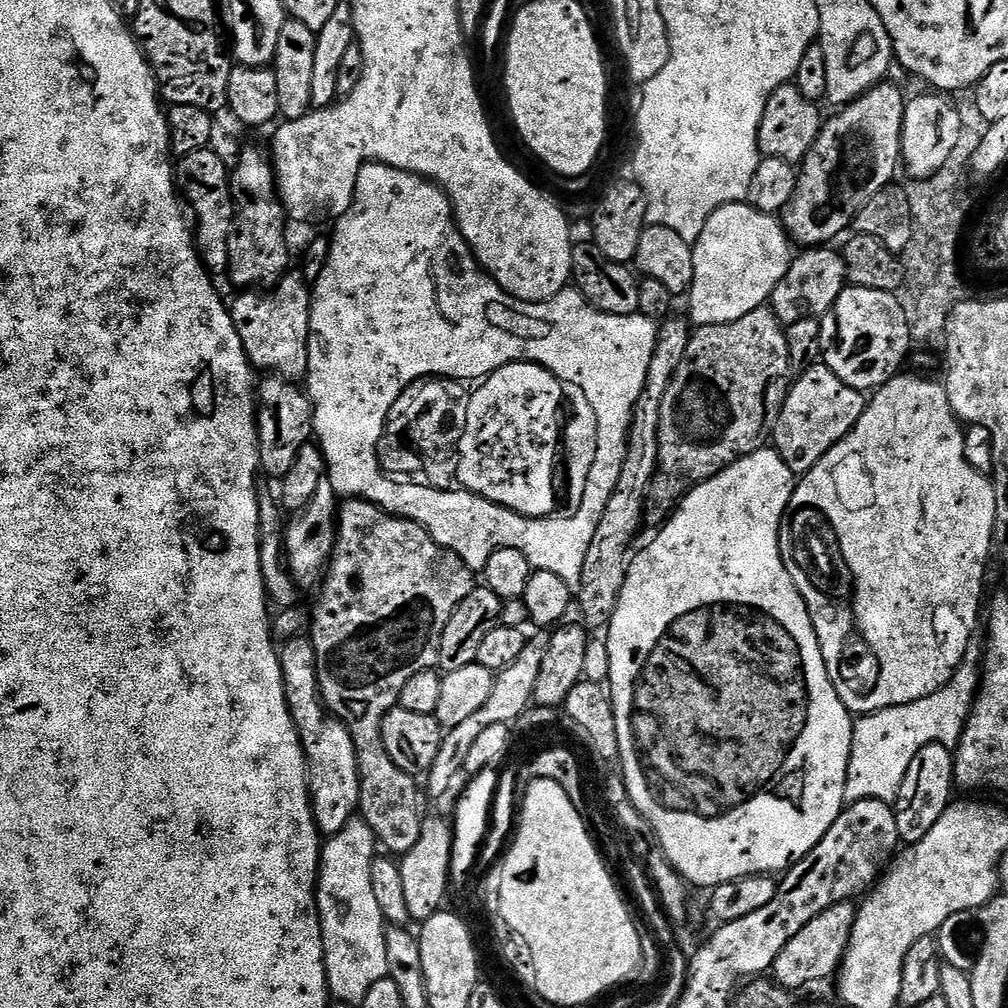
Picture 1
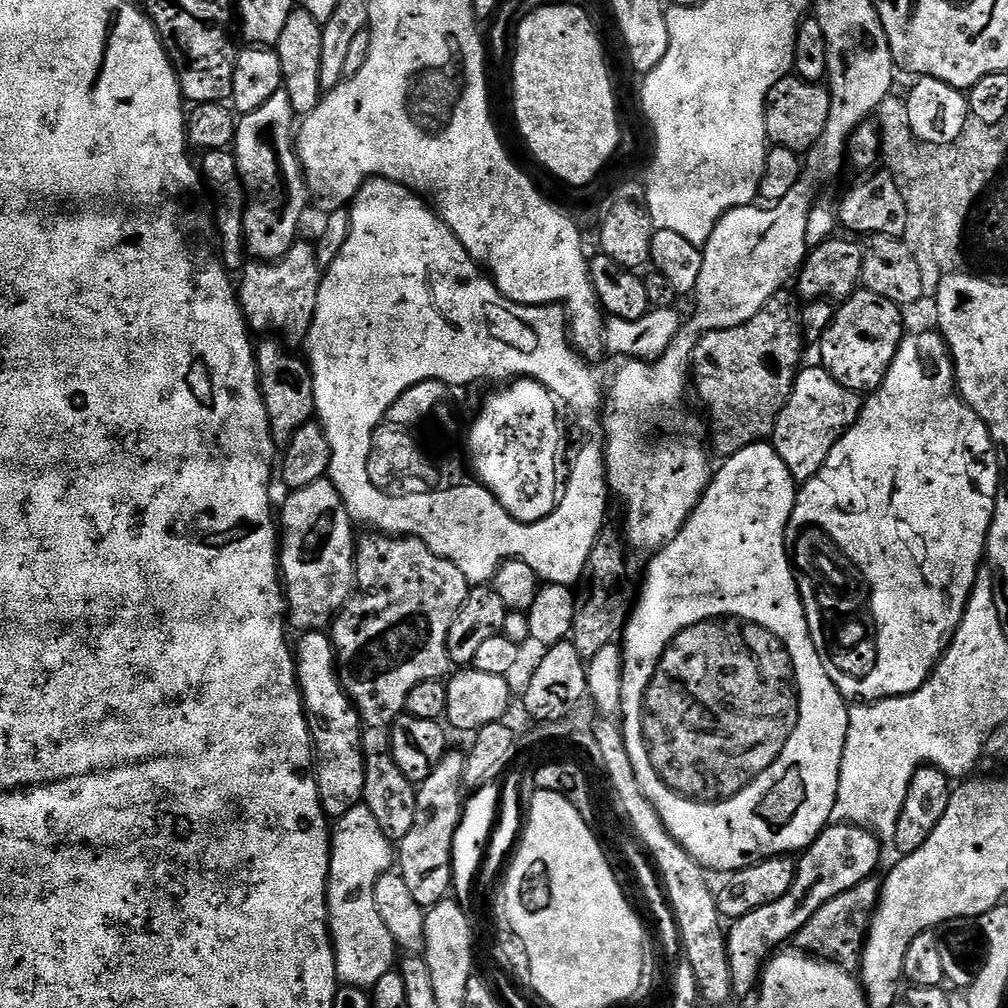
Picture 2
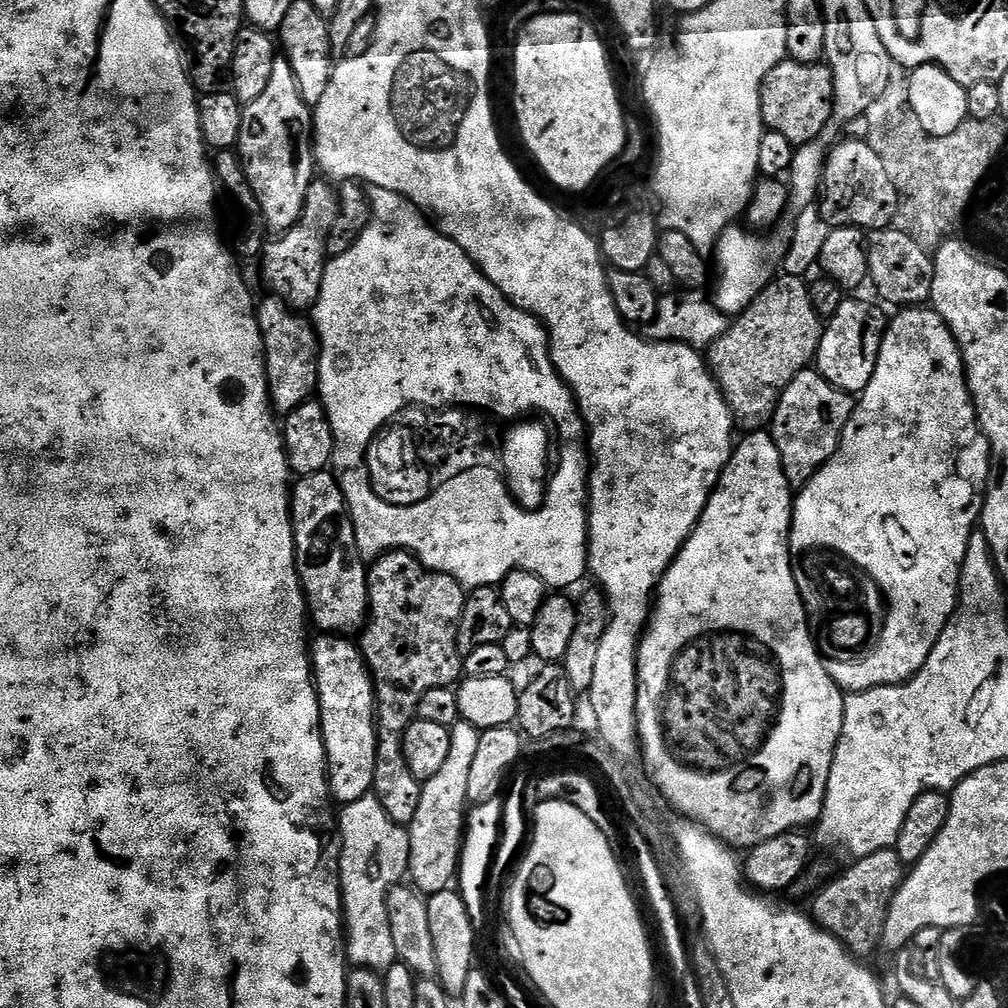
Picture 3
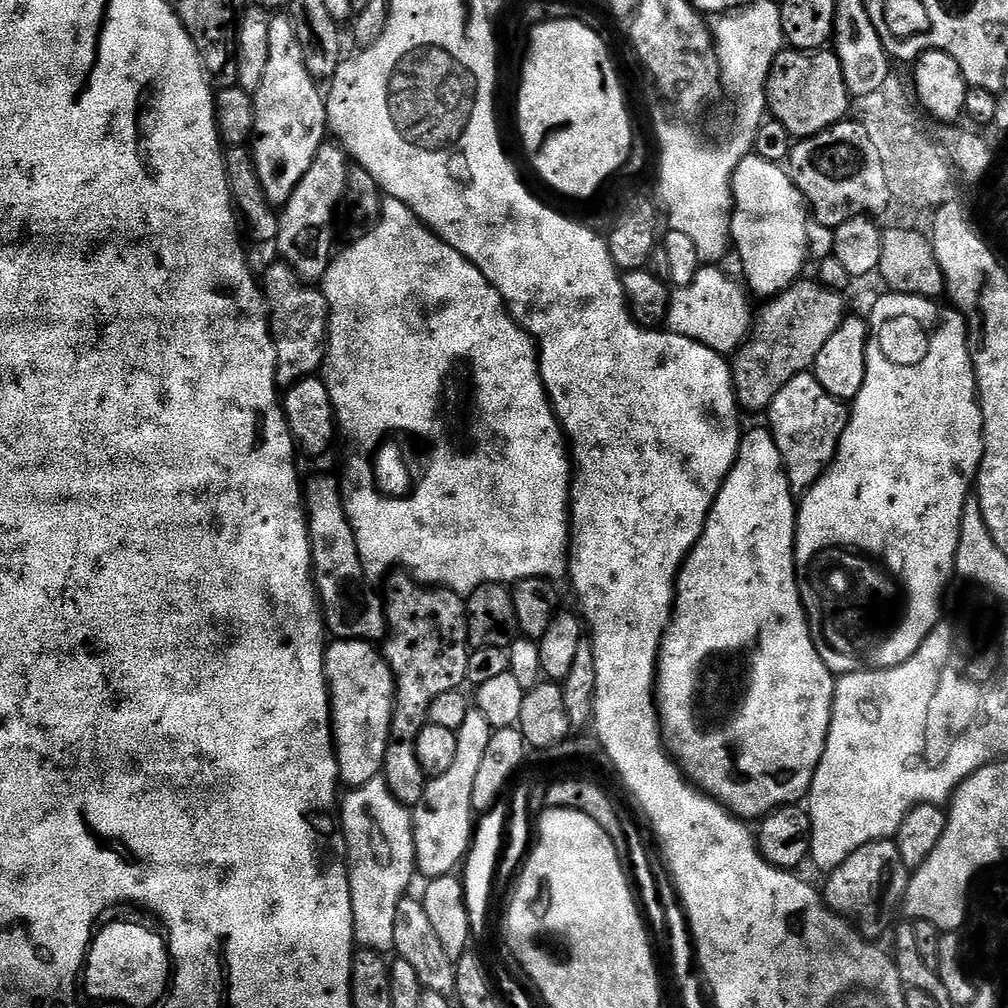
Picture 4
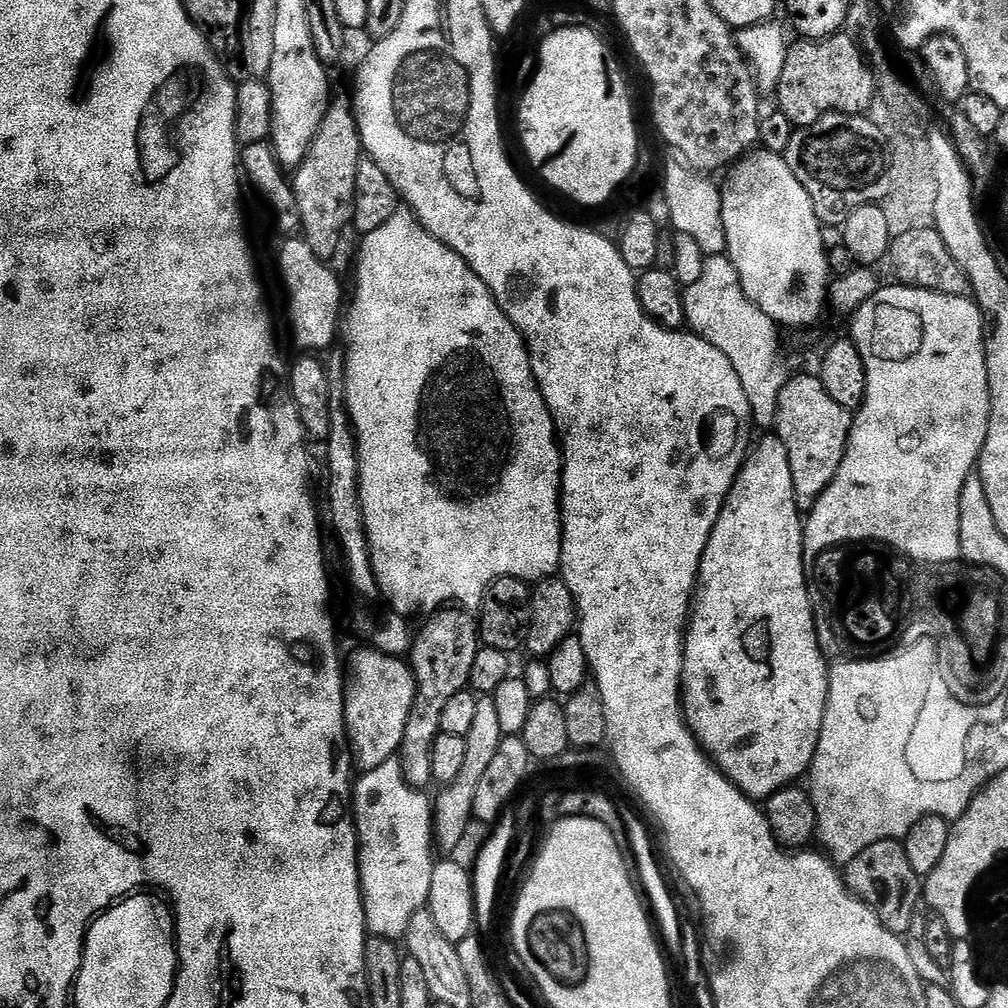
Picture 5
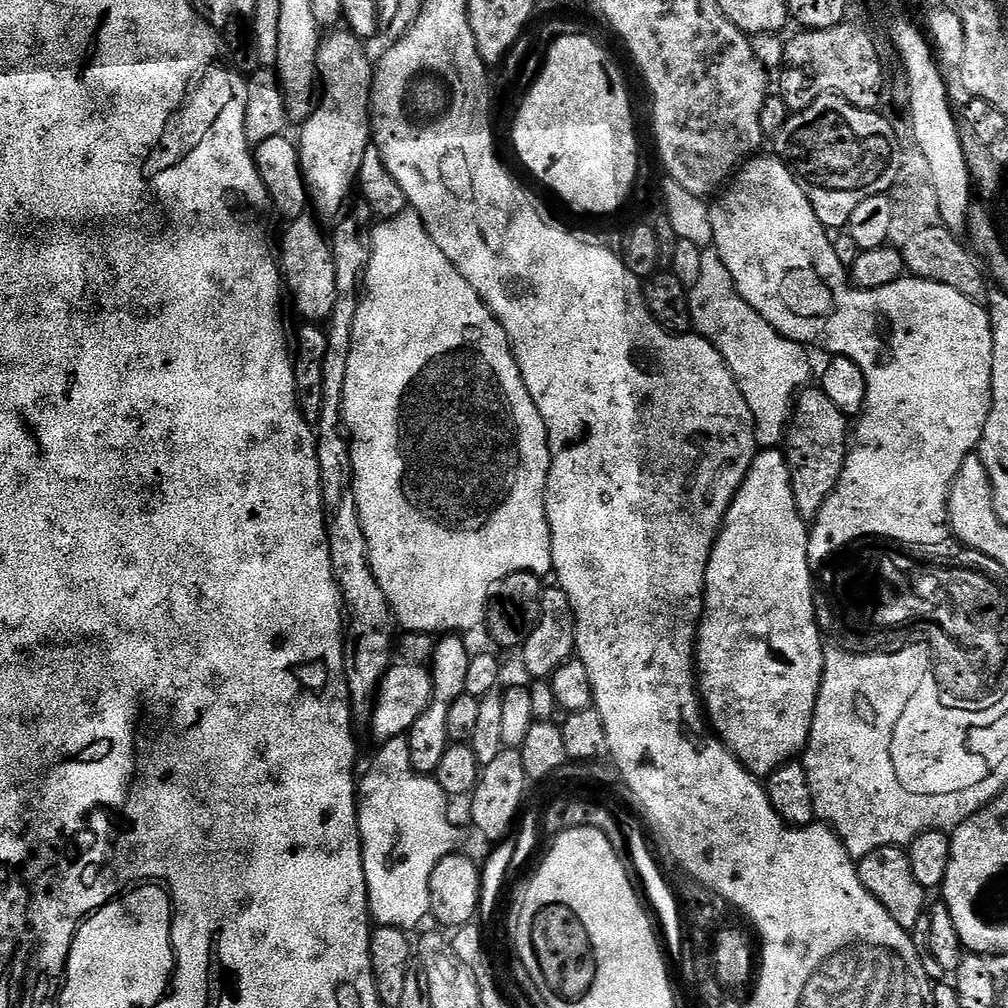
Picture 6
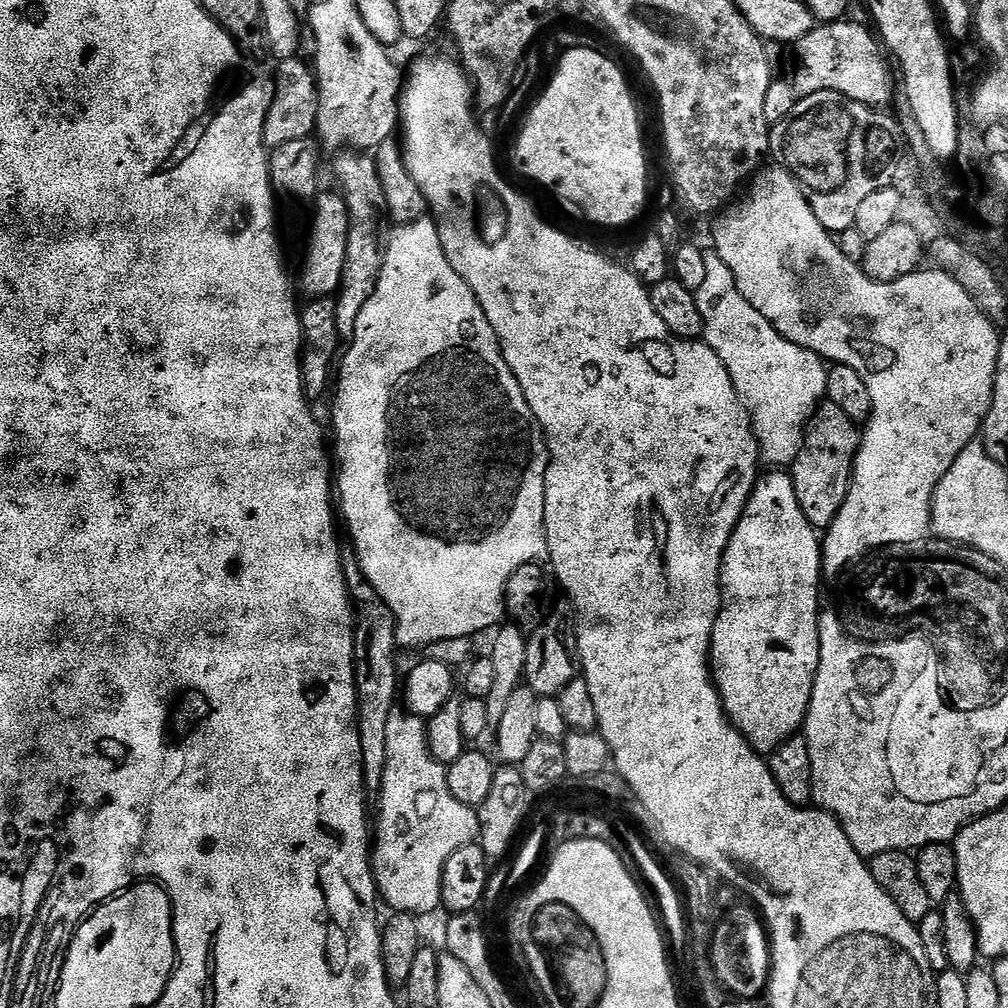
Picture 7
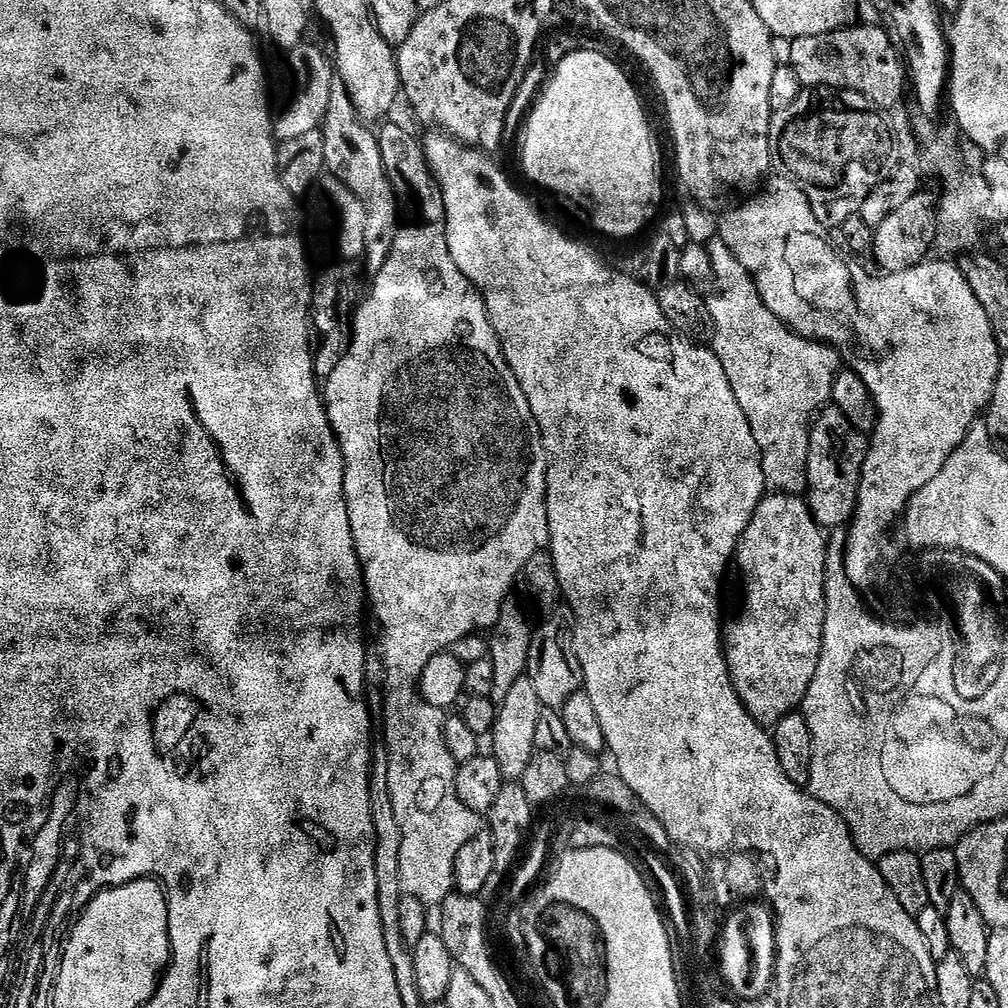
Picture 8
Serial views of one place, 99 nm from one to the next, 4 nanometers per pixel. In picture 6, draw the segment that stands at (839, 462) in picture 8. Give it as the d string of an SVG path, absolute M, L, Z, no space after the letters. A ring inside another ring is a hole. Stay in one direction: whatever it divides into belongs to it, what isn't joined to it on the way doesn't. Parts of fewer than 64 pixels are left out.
M808 386L796 398L792 422L786 437L786 455L794 506L805 522L815 521L826 498L836 489L850 447L850 420L819 386ZM849 424L849 428L848 428Z

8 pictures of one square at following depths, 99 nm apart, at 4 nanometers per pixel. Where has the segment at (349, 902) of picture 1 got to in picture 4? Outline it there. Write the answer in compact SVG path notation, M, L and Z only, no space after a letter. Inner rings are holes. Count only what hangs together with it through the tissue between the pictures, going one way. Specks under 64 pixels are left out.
M383 775L374 777L370 782L366 782L366 786L361 788L353 788L347 793L349 796L342 800L342 807L339 809L338 815L340 823L344 829L344 840L348 843L348 877L350 878L350 898L354 906L354 930L356 931L356 942L360 948L369 948L375 952L387 953L394 949L394 930L396 929L396 919L398 918L398 910L400 903L409 895L408 887L412 884L412 879L417 879L416 871L416 825L414 823L413 809L406 807L402 802L398 802L398 798L394 798L394 794L390 794L390 786L384 781Z

